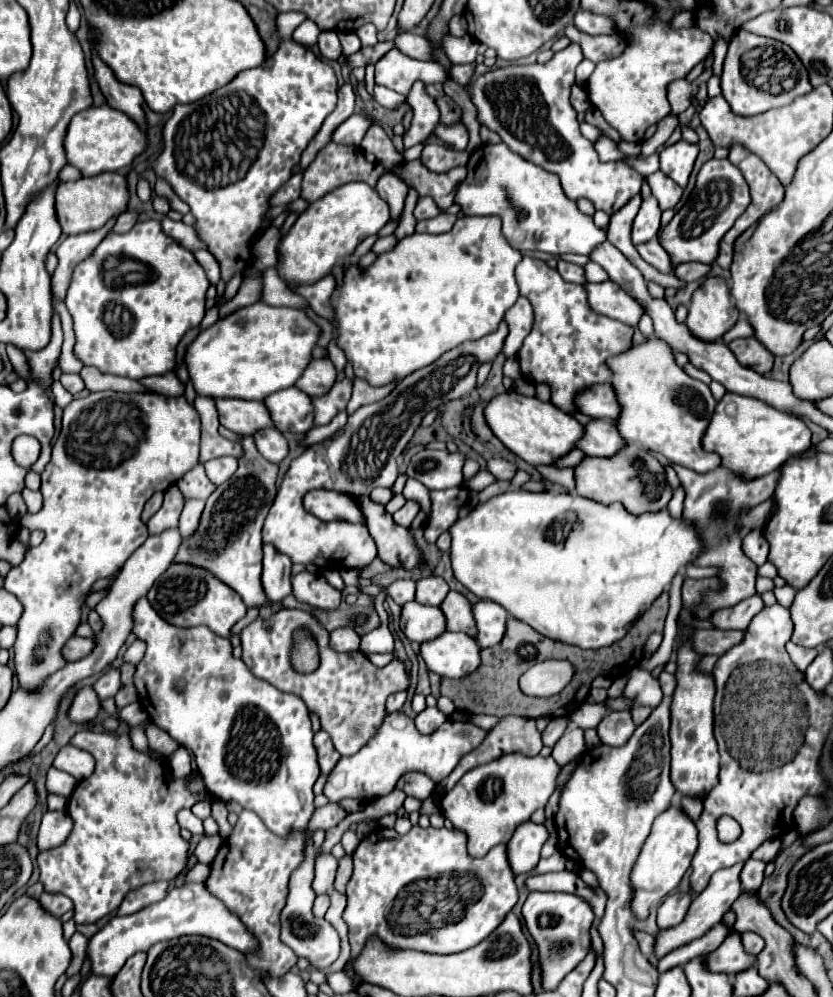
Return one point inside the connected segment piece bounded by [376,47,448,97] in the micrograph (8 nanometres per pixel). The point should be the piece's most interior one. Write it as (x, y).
(397, 71)

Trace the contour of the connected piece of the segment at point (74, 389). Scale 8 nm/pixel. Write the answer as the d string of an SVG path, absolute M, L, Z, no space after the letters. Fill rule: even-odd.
M62 373L60 383L62 383L72 395L76 395L76 393L80 393L80 391L84 389L84 381L82 381L82 377L80 377L78 373Z

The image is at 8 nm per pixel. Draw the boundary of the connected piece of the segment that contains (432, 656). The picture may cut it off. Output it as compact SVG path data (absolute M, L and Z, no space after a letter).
M442 633L442 637L420 647L426 667L440 677L462 679L478 669L480 647L466 633Z

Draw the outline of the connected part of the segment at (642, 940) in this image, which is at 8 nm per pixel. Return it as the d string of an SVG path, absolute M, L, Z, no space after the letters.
M636 931L636 939L638 939L638 945L640 945L642 953L652 961L654 967L658 967L658 957L656 957L656 953L654 953L654 937L648 935L648 933L642 933L642 931L638 933L638 931Z

